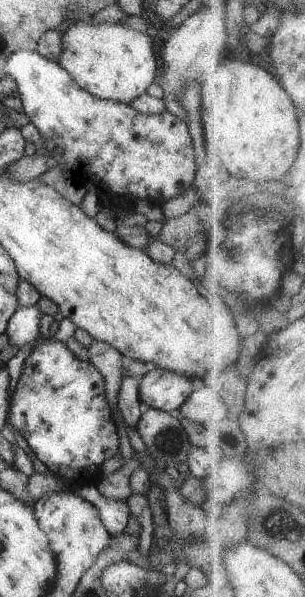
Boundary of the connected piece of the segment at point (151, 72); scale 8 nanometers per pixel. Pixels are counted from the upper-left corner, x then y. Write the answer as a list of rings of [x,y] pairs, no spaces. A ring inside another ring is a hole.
[[[91,18],[79,19],[73,26],[61,33],[62,52],[58,64],[64,68],[79,88],[88,94],[103,99],[125,103],[147,93],[160,74],[156,66],[156,54],[152,46],[157,41],[143,34],[134,32],[131,27],[122,24],[93,22]]]

